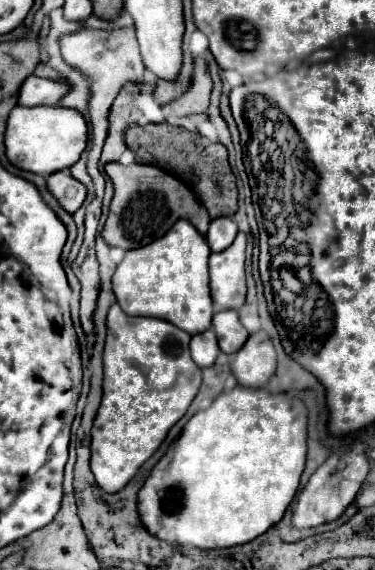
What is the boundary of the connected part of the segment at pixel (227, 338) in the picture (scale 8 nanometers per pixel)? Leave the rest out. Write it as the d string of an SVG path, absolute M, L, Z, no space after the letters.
M221 311L213 317L213 327L219 339L219 347L223 353L237 353L245 339L249 337L247 329L241 325L237 311Z

